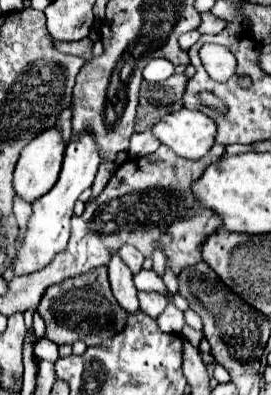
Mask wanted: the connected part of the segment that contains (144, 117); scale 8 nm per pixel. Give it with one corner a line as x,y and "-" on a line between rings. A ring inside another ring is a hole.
174,74
168,82
162,84
142,82
134,132
150,130
162,116
184,108
186,84
186,74

